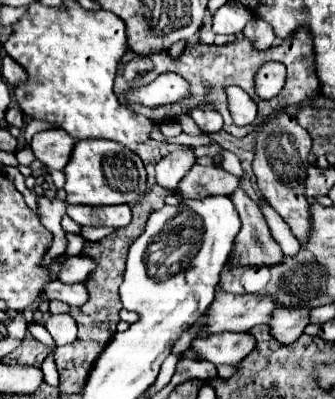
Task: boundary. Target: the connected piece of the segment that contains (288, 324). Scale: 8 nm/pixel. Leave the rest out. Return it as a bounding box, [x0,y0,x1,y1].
[270,307,310,343]

